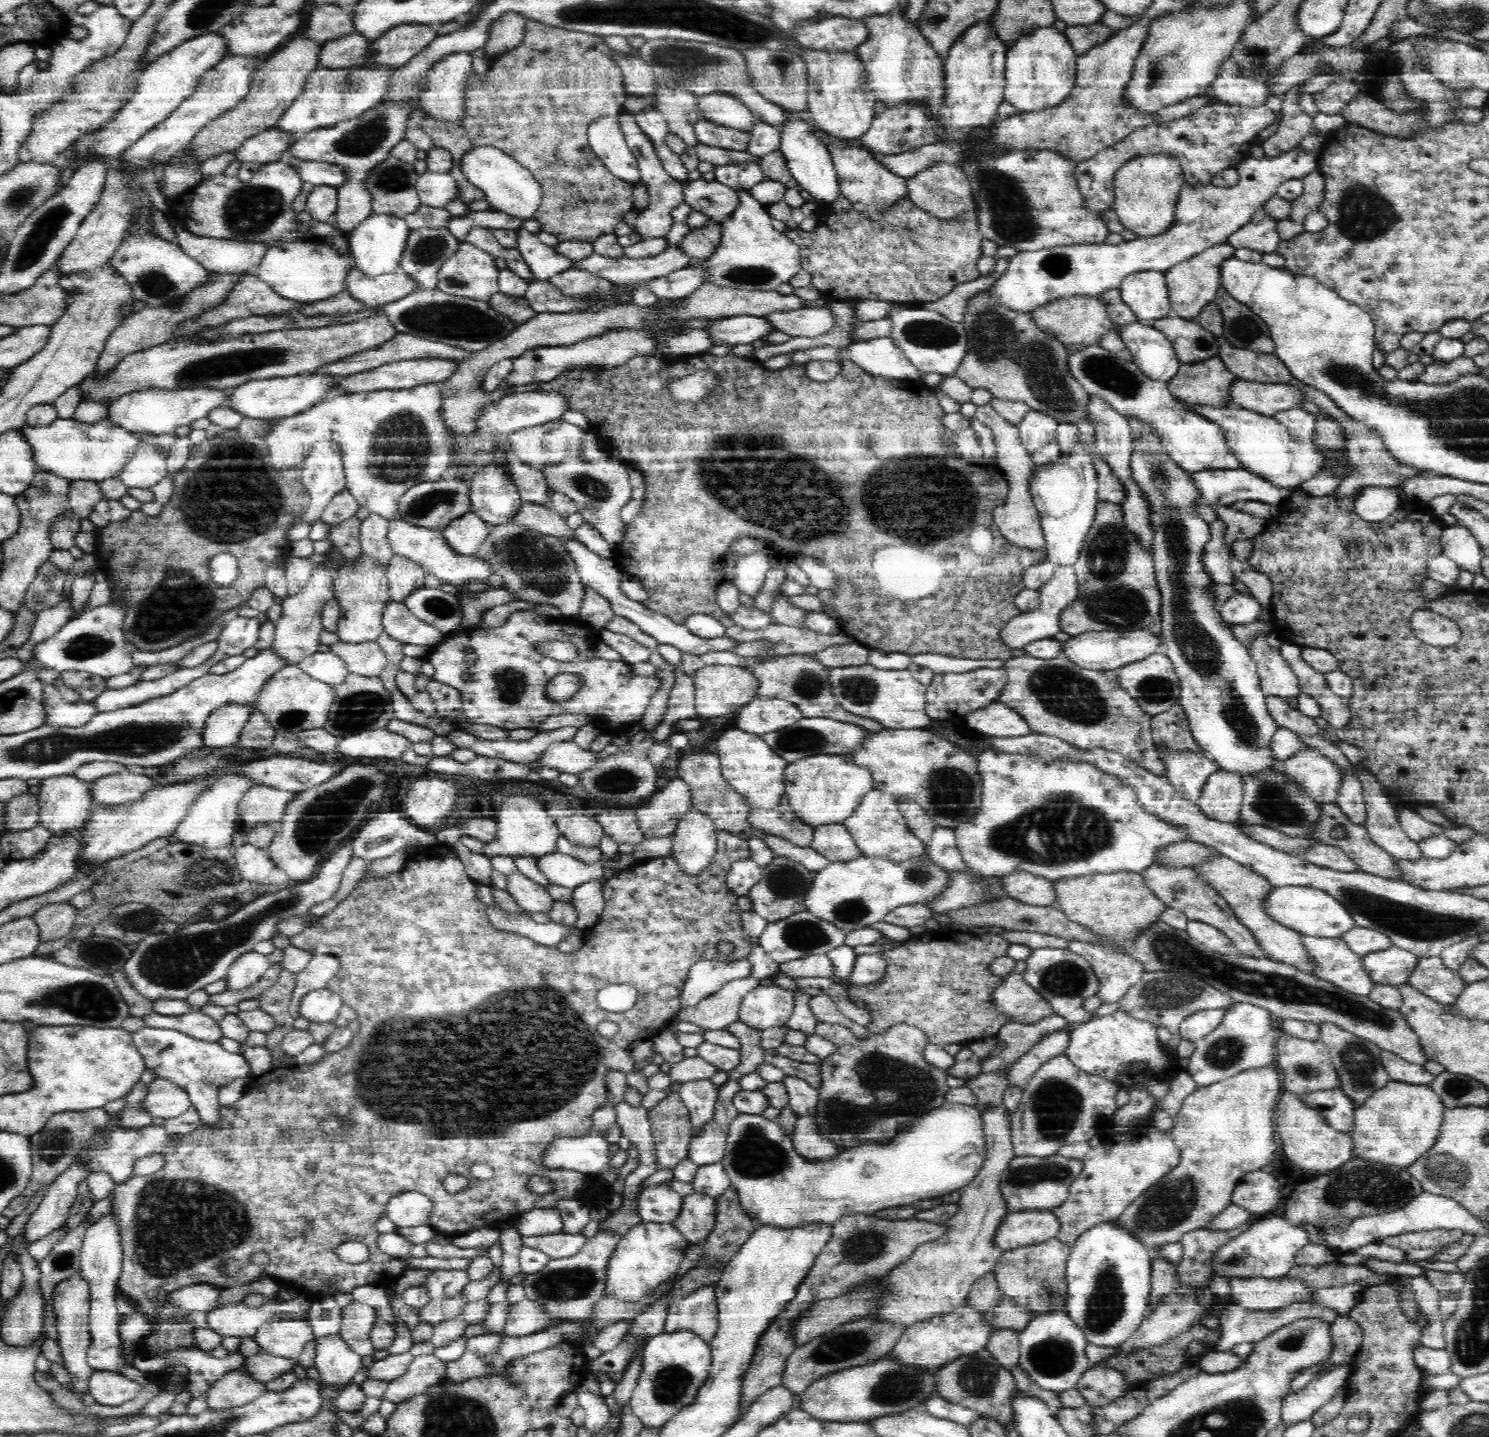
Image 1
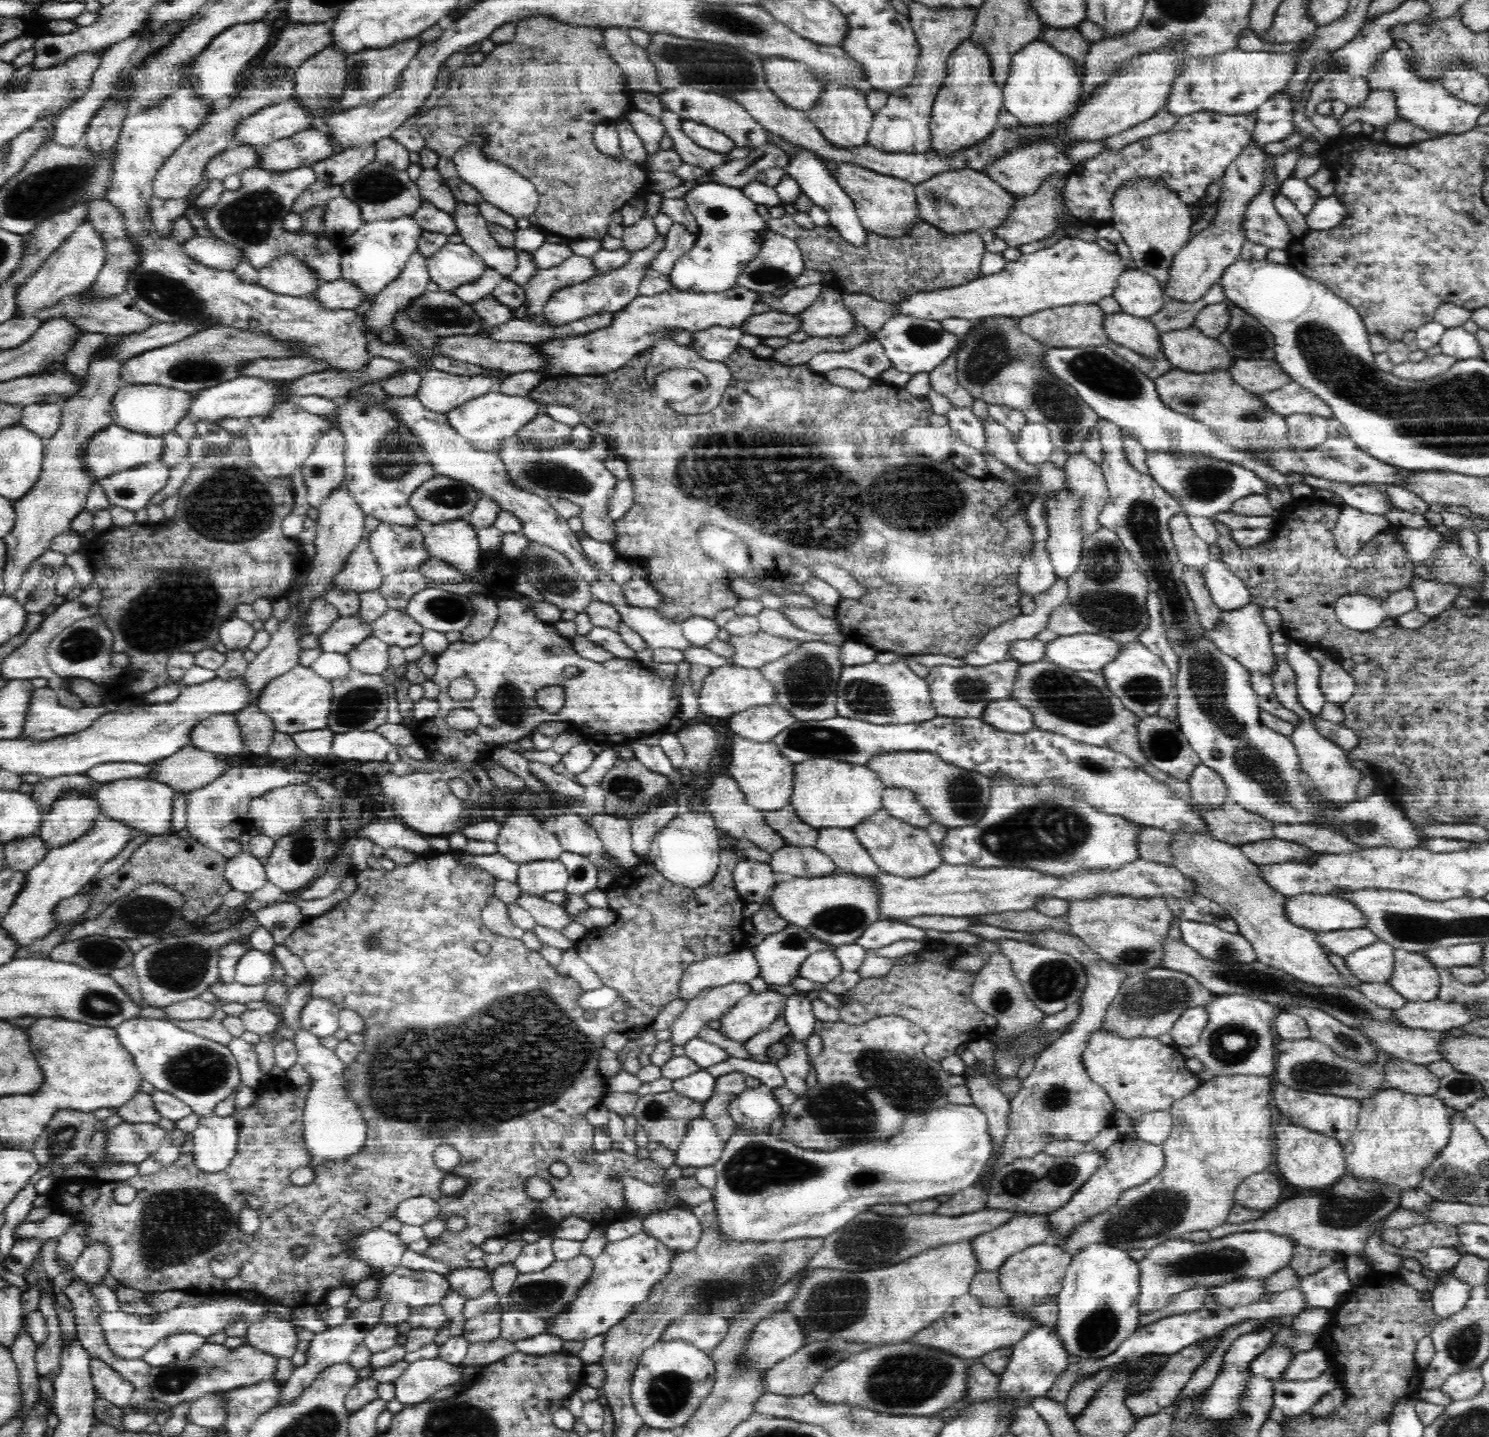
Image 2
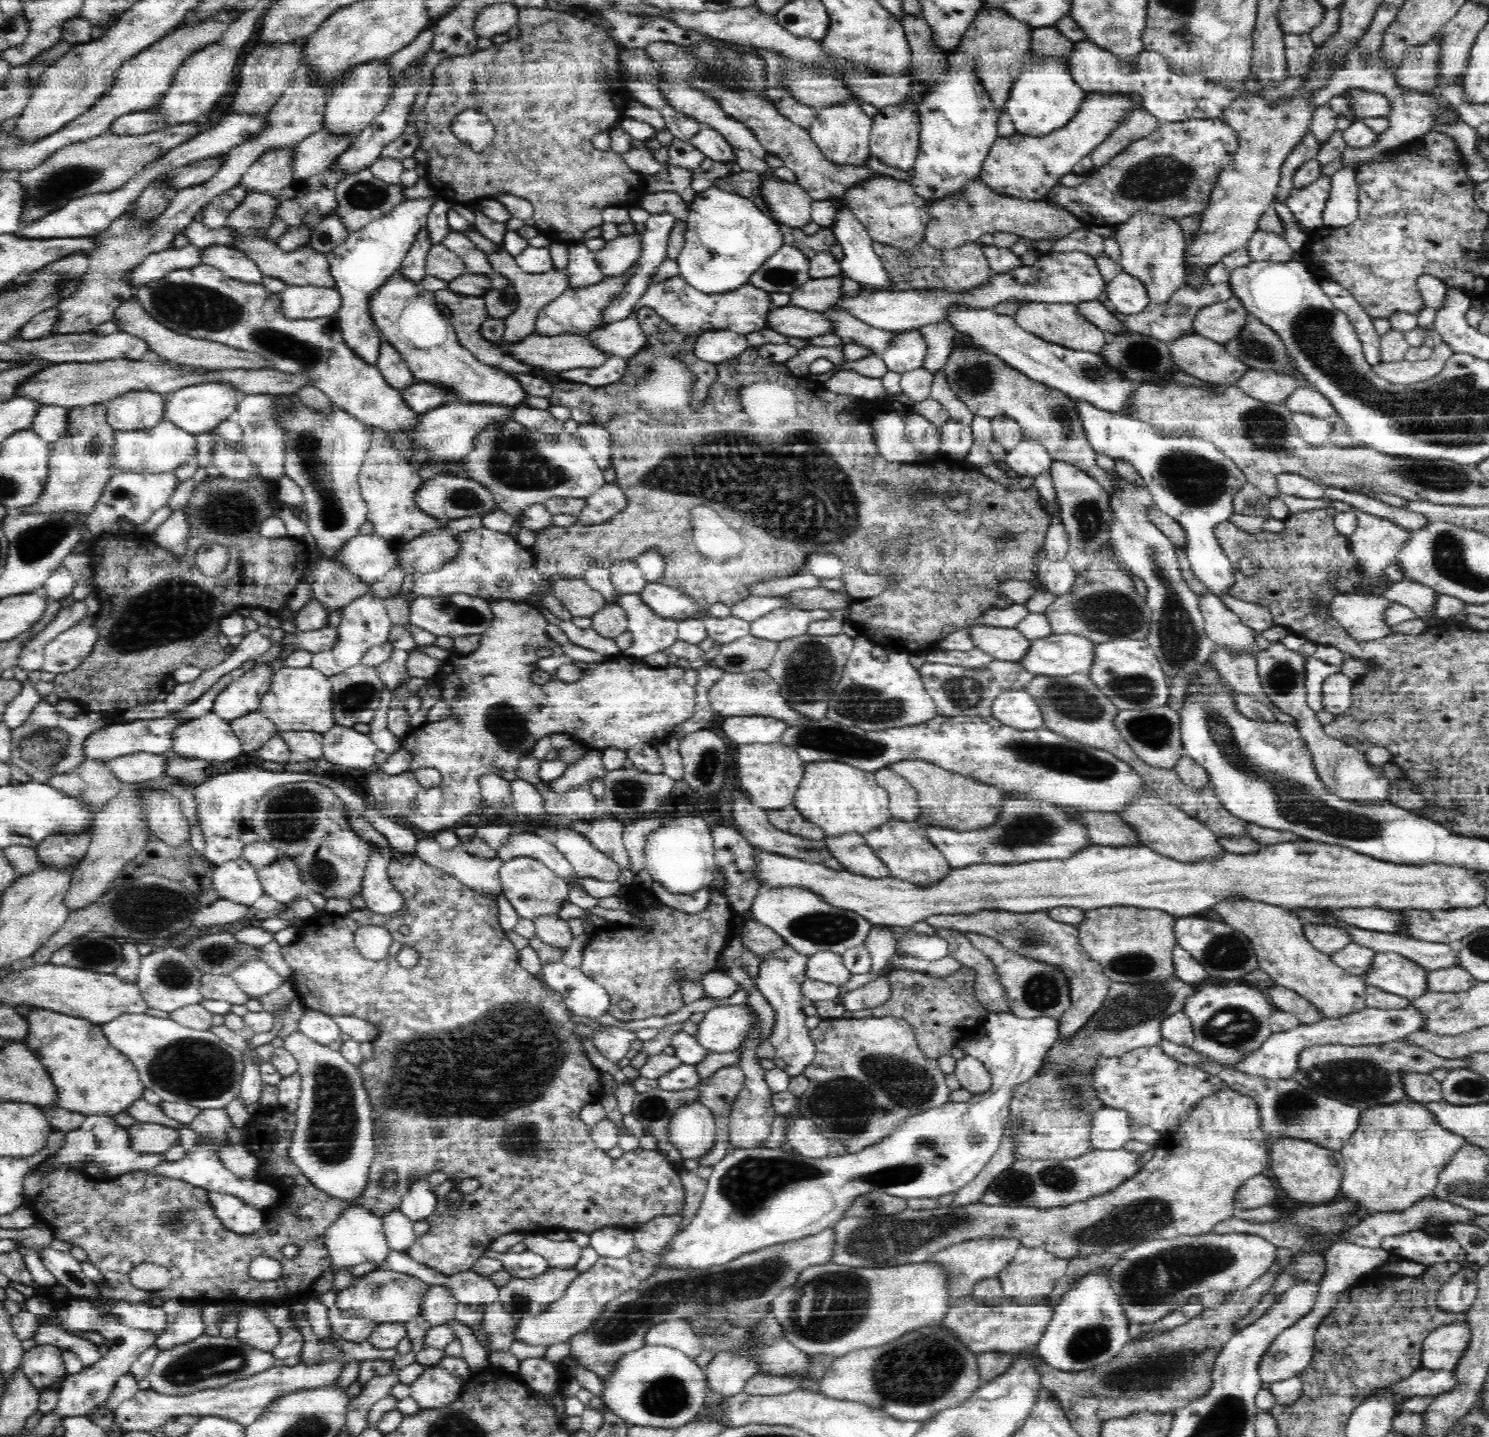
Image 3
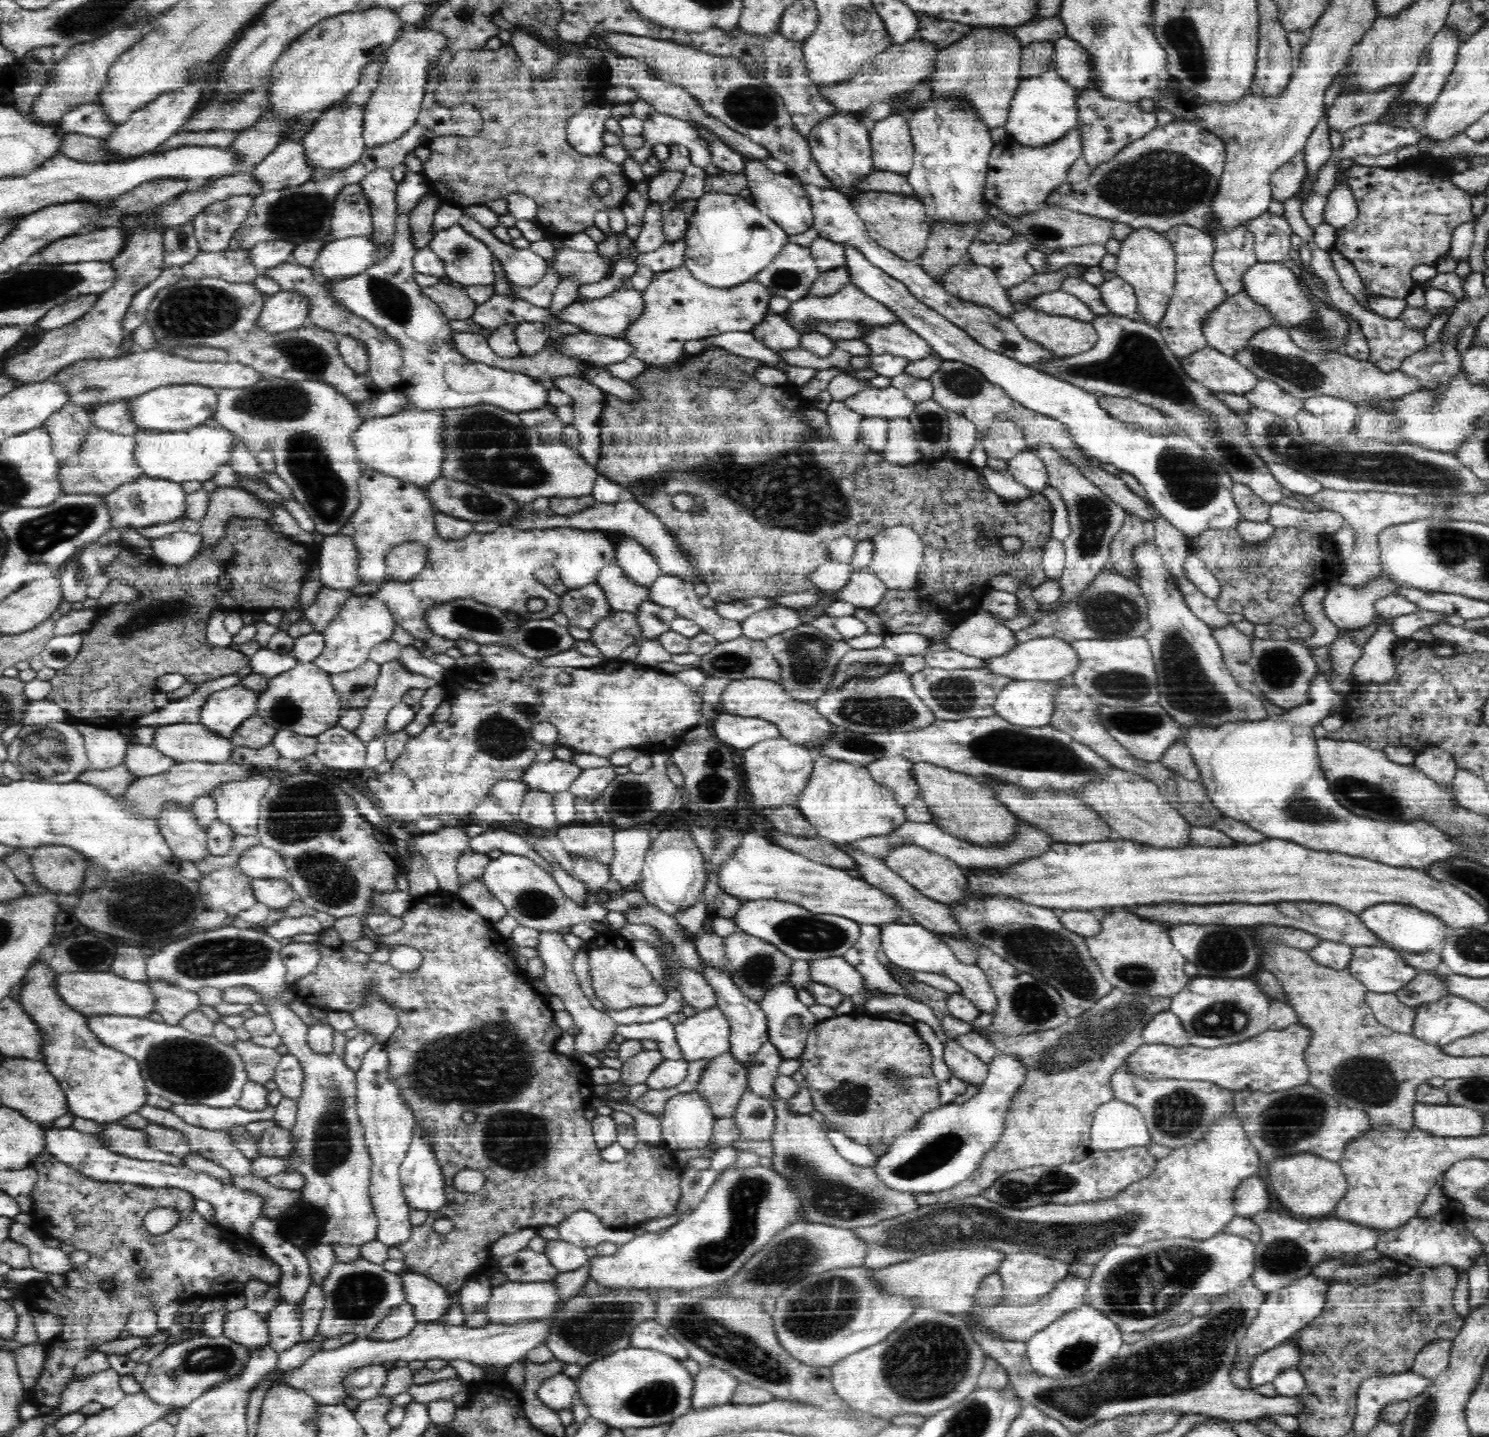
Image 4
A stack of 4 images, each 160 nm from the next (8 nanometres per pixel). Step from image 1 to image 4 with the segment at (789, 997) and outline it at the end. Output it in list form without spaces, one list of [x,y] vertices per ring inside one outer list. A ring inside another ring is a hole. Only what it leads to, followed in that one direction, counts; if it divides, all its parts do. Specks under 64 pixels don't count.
[[[717,1007],[688,1016],[675,1028],[676,1043],[686,1063],[708,1061],[730,1051],[731,1024]]]

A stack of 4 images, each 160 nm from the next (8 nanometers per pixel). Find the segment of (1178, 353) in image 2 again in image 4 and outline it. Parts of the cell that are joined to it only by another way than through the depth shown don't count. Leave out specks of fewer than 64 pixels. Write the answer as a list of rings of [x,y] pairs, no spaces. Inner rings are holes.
[[[1210,346],[1179,359],[1186,374],[1213,392],[1246,395],[1259,378],[1235,357]]]

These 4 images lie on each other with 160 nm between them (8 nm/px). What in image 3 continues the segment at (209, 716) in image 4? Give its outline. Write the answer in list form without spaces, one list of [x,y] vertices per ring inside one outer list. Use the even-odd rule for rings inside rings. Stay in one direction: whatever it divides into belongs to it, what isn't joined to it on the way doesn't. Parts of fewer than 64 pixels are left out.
[[[279,660],[258,665],[233,680],[214,699],[211,712],[229,723],[238,716],[258,711],[261,698],[268,692],[272,675],[279,666]]]

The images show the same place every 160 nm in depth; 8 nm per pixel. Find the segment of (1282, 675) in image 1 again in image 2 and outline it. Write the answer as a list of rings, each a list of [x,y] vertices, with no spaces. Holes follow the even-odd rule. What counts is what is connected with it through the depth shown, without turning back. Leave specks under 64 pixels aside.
[[[1248,603],[1242,609],[1223,610],[1219,616],[1221,619],[1213,626],[1213,629],[1207,631],[1206,637],[1215,643],[1218,651],[1232,656],[1238,663],[1244,664],[1248,671],[1264,673],[1271,678],[1278,661],[1276,661],[1276,655],[1272,651],[1272,632],[1264,622],[1261,610],[1262,606],[1258,606],[1256,603]]]

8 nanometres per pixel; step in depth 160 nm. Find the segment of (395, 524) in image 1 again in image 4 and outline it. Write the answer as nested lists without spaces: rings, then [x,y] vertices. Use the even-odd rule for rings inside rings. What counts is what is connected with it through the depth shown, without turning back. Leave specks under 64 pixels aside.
[[[324,536],[319,556],[322,588],[352,590],[360,584],[358,554],[360,551],[356,549],[352,537]]]

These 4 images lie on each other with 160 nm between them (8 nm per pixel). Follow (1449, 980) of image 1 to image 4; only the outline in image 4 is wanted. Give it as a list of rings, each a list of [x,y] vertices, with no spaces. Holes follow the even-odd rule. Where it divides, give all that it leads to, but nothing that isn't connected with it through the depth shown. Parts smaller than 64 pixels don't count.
[[[1368,945],[1352,947],[1353,957],[1347,964],[1347,969],[1352,976],[1355,976],[1362,984],[1372,992],[1395,993],[1395,990],[1402,989],[1408,984],[1420,970],[1410,966],[1404,957],[1390,947],[1382,945]]]

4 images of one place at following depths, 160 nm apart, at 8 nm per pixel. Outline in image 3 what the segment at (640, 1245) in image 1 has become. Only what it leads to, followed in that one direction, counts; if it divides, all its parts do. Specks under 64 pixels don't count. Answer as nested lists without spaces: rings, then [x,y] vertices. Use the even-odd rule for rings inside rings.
[[[644,1250],[630,1251],[622,1258],[608,1258],[600,1256],[598,1262],[588,1271],[579,1274],[568,1286],[567,1292],[559,1301],[553,1302],[550,1308],[533,1317],[519,1319],[519,1325],[513,1332],[513,1342],[523,1342],[534,1346],[552,1345],[565,1342],[567,1338],[574,1337],[583,1330],[594,1325],[604,1312],[604,1306],[610,1300],[640,1287],[642,1282],[651,1278],[656,1270],[654,1256]]]

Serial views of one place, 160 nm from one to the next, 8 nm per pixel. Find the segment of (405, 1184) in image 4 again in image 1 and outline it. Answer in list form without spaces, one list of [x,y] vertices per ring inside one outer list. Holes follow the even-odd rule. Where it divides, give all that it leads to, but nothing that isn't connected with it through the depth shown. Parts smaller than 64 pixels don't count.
[[[414,1191],[392,1196],[386,1204],[384,1214],[397,1227],[422,1226],[429,1224],[432,1210],[432,1199]]]

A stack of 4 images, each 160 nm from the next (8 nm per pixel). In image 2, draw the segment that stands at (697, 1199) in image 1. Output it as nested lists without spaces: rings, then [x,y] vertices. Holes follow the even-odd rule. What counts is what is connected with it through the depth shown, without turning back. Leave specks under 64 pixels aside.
[[[684,1204],[644,1217],[642,1226],[643,1232],[660,1239],[672,1254],[692,1250],[703,1233],[700,1221]]]

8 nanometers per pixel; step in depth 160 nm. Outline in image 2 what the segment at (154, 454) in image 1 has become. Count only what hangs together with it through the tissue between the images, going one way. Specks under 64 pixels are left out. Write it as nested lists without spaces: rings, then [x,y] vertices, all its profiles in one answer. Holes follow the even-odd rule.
[[[161,460],[138,464],[97,481],[109,506],[121,506],[136,513],[150,505],[152,496],[163,489],[170,478],[170,467]]]

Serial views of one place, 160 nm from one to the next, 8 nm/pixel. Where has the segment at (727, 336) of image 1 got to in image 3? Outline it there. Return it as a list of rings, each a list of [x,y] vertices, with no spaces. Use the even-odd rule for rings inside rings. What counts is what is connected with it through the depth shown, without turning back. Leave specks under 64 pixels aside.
[[[788,304],[774,307],[767,317],[767,327],[787,337],[808,339],[832,333],[831,321],[823,312],[809,311]]]

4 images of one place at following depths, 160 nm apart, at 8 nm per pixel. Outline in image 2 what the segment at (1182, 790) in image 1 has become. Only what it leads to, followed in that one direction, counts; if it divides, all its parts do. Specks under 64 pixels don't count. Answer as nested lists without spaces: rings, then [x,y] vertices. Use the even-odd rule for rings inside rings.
[[[1156,714],[1146,715],[1139,720],[1137,734],[1139,735],[1139,745],[1142,746],[1148,762],[1171,774],[1172,778],[1187,782],[1188,777],[1191,777],[1194,772],[1195,766],[1201,764],[1200,757],[1195,750],[1192,750],[1177,721],[1170,721]]]

